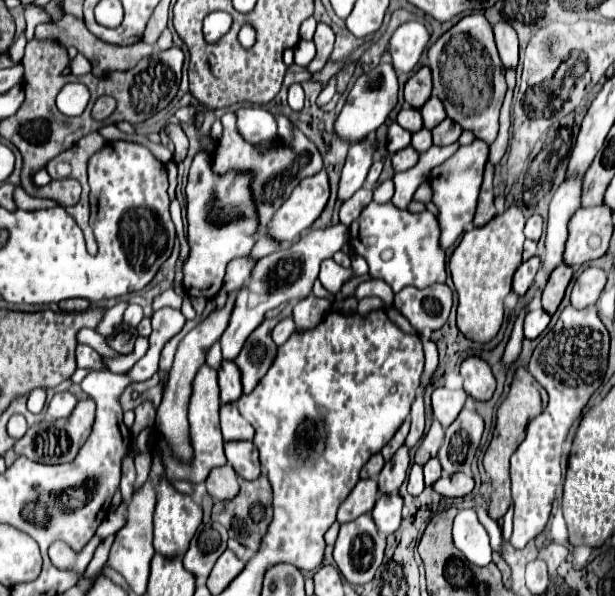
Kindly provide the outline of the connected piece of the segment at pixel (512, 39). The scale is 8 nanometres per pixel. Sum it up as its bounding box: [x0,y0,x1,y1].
[494,21,518,67]

